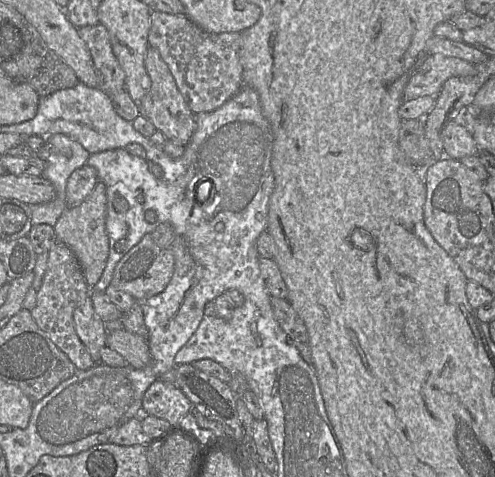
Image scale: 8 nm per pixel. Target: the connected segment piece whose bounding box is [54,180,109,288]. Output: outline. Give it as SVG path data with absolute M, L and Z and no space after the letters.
M98 180L92 193L79 205L68 207L54 226L57 241L64 243L76 255L89 288L92 288L101 278L109 255L106 215L106 187Z

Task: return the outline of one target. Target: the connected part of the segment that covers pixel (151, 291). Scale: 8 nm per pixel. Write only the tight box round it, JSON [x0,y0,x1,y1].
[110,234,175,302]

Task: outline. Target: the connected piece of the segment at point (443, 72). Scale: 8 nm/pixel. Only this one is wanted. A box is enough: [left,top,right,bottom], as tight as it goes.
[404,53,475,101]

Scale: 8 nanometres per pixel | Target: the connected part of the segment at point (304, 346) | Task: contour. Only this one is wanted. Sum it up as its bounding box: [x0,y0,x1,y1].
[270,296,314,369]

